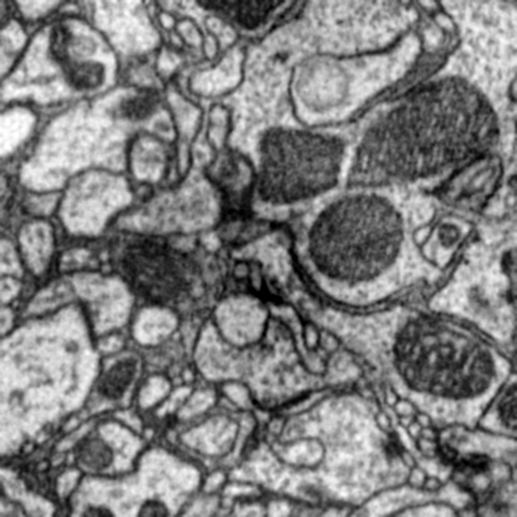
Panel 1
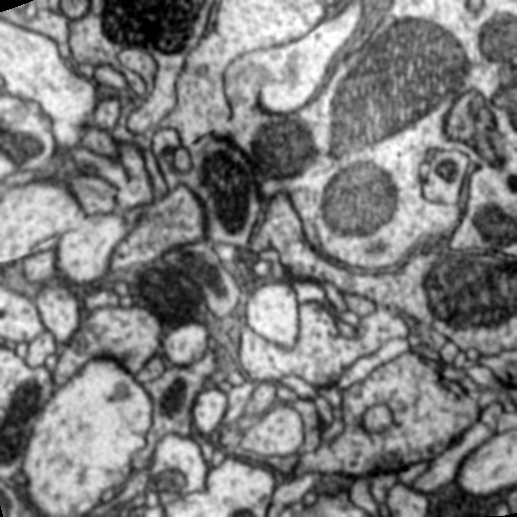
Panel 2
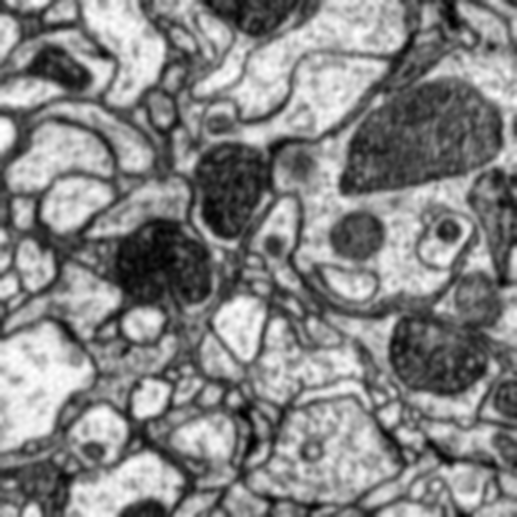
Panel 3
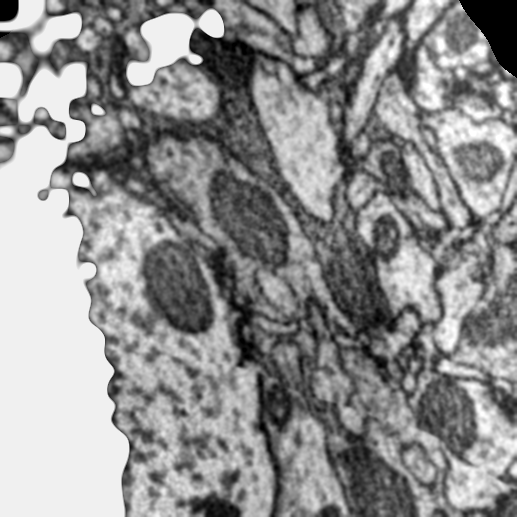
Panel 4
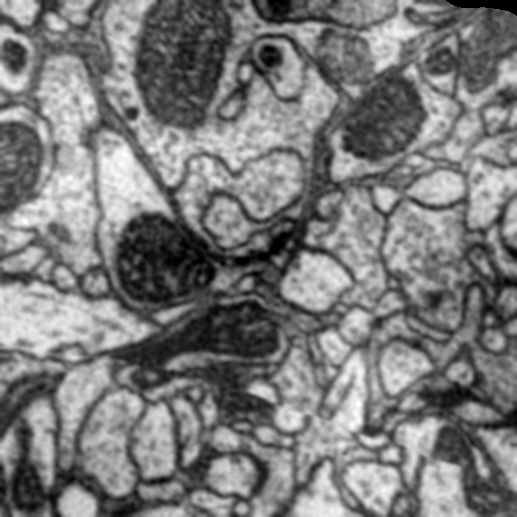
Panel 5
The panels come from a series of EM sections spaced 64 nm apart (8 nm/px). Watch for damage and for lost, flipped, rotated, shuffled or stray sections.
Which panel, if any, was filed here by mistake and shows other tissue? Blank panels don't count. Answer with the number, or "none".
4

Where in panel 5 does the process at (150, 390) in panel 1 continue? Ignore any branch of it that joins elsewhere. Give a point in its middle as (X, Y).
(345, 408)

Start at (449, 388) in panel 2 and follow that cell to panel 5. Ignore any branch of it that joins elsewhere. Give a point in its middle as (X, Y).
(416, 236)

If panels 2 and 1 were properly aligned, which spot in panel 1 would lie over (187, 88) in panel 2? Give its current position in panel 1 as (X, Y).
(256, 69)

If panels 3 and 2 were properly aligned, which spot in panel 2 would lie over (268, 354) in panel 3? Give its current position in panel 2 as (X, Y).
(309, 337)

